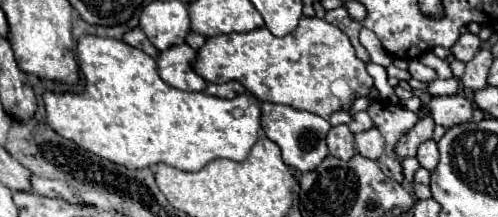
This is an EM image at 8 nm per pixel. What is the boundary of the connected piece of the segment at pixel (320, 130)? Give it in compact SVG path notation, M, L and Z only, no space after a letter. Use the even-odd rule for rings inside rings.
M276 103L262 105L262 129L264 129L266 137L280 147L284 163L302 173L316 169L328 155L326 133L330 127L332 125L326 119L322 119L314 113L308 113L308 111L300 111L300 109L292 109L288 105L276 105Z

